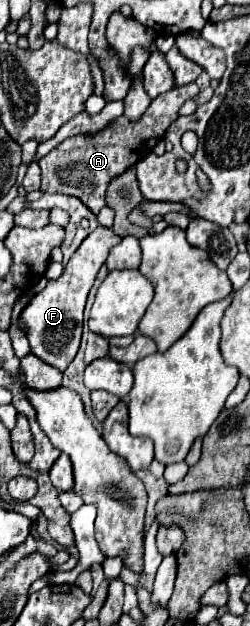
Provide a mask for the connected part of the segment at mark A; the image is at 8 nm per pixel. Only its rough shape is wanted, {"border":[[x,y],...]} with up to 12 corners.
{"border":[[195,83],[65,139],[39,161],[41,191],[97,215],[109,183],[151,153]]}

